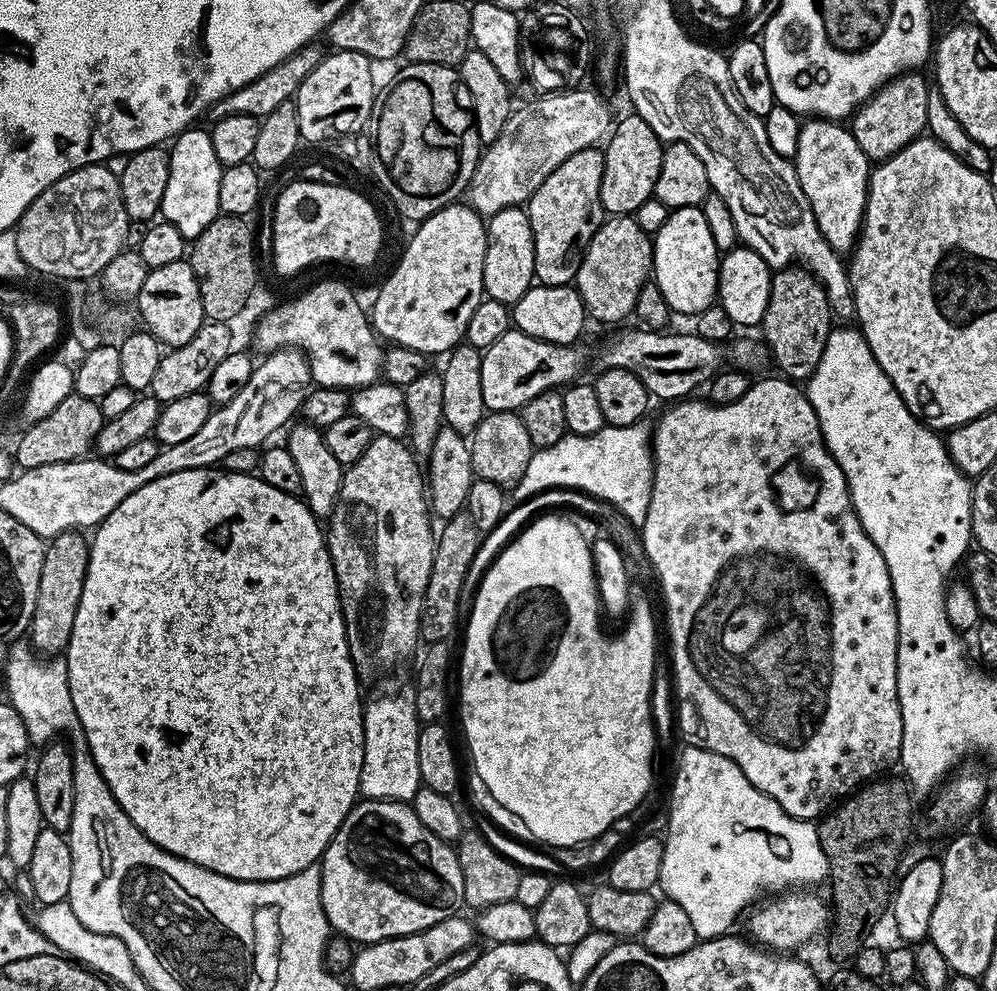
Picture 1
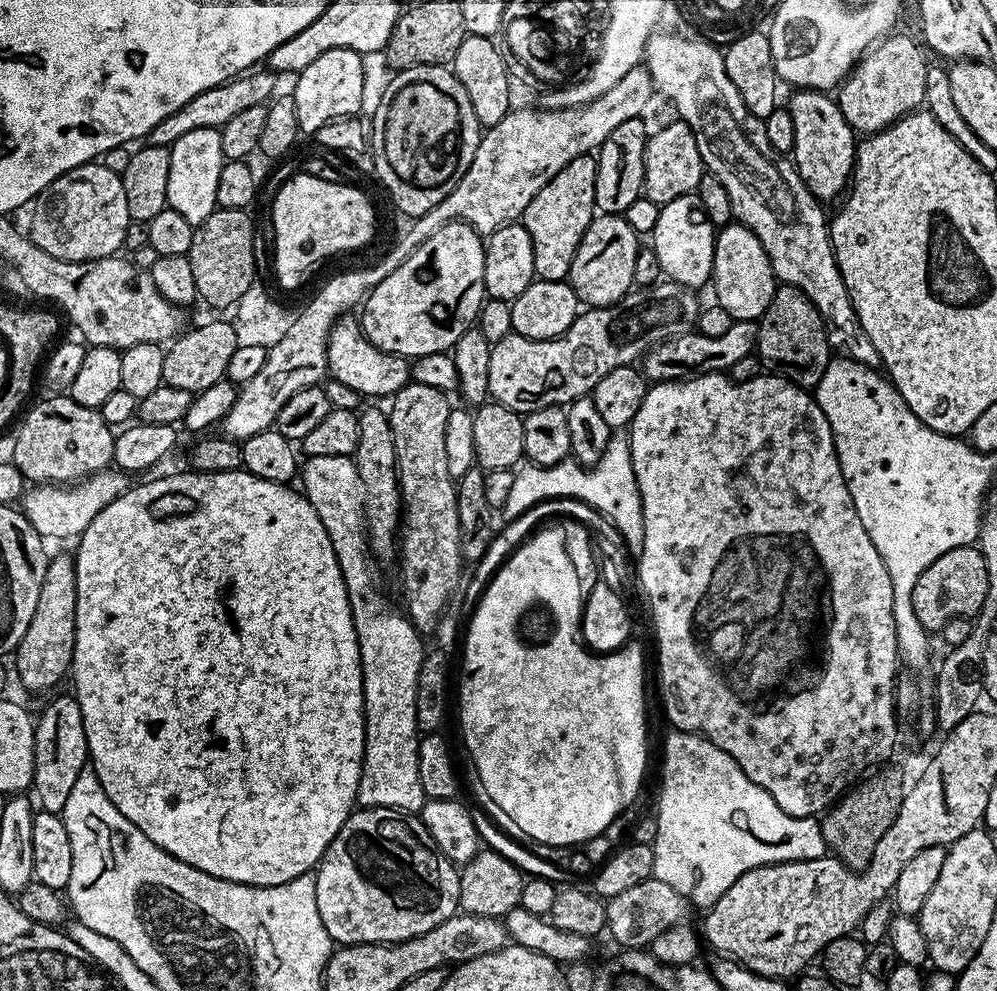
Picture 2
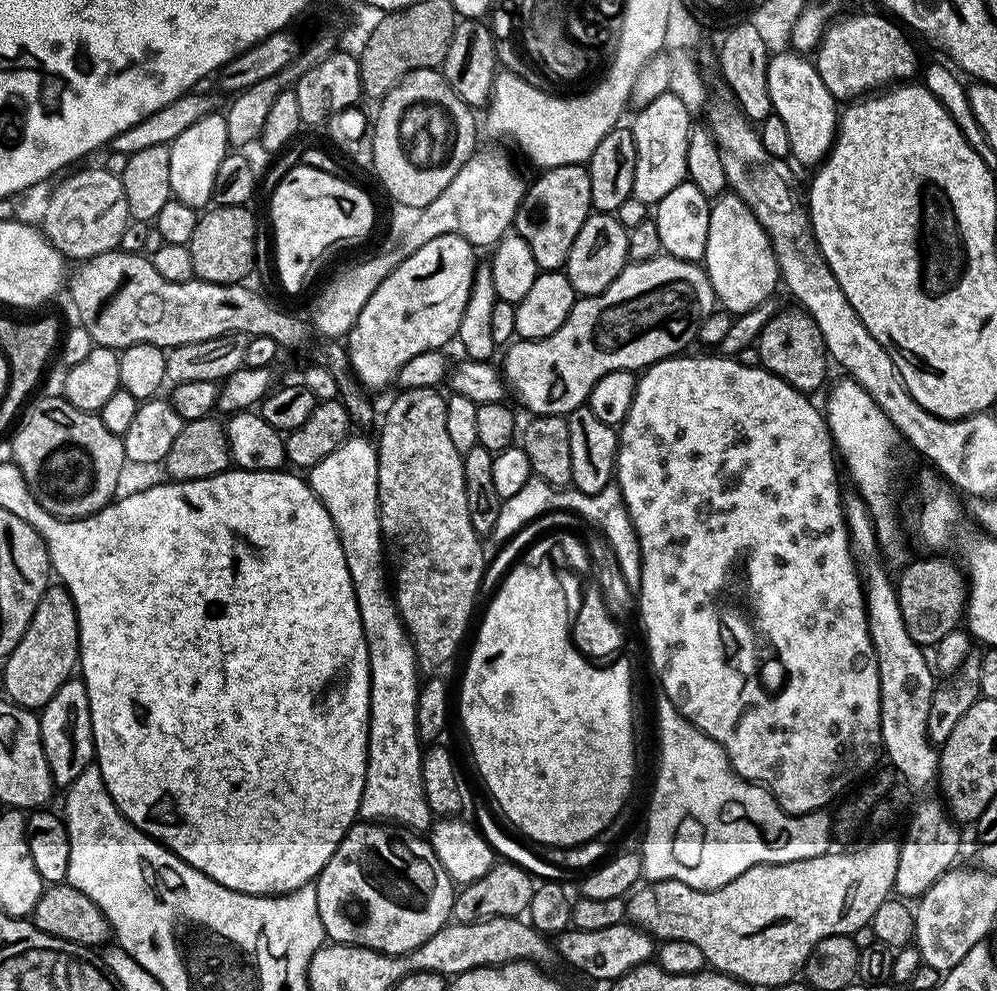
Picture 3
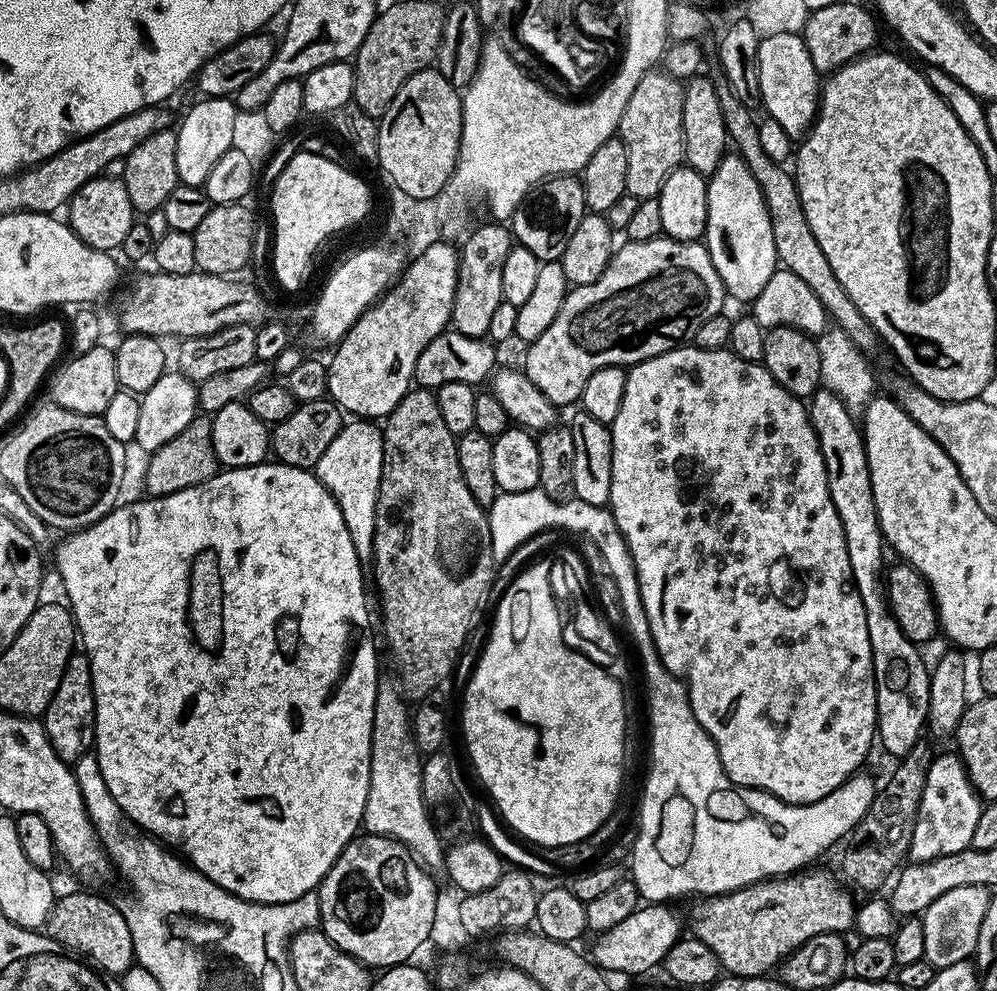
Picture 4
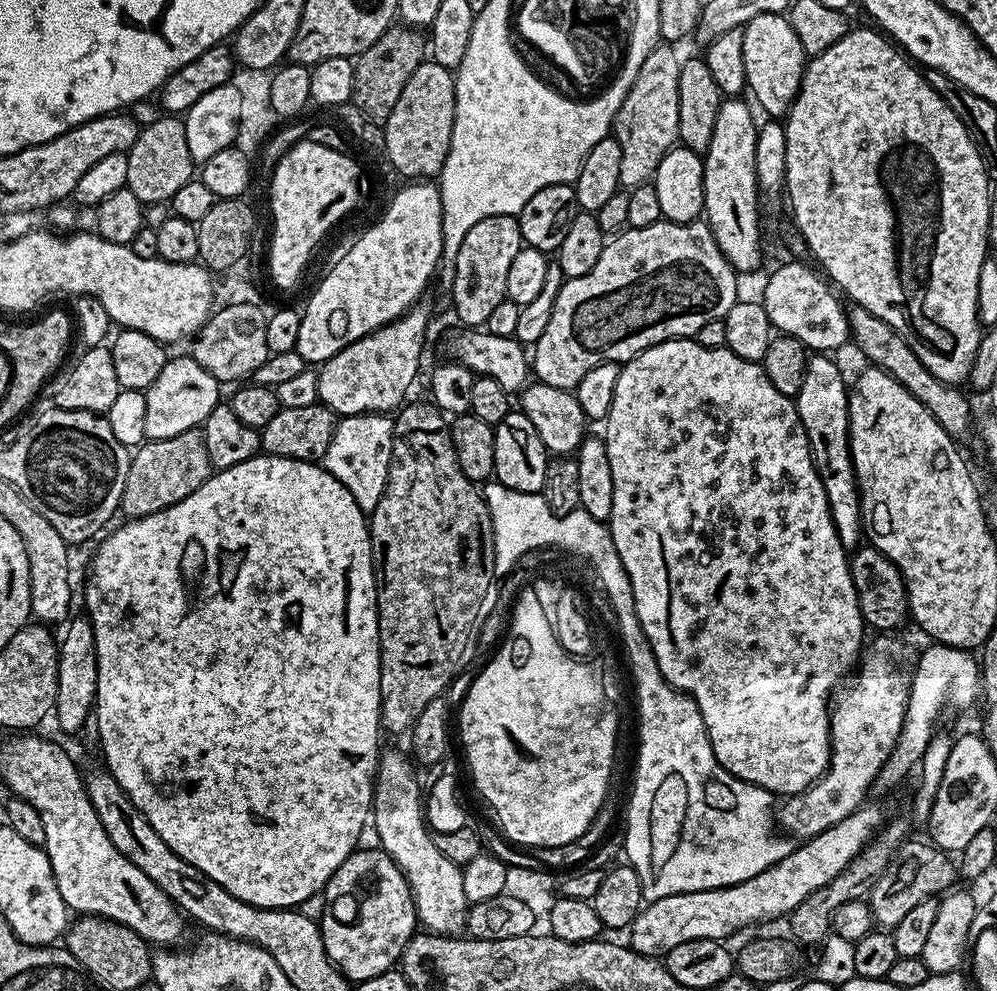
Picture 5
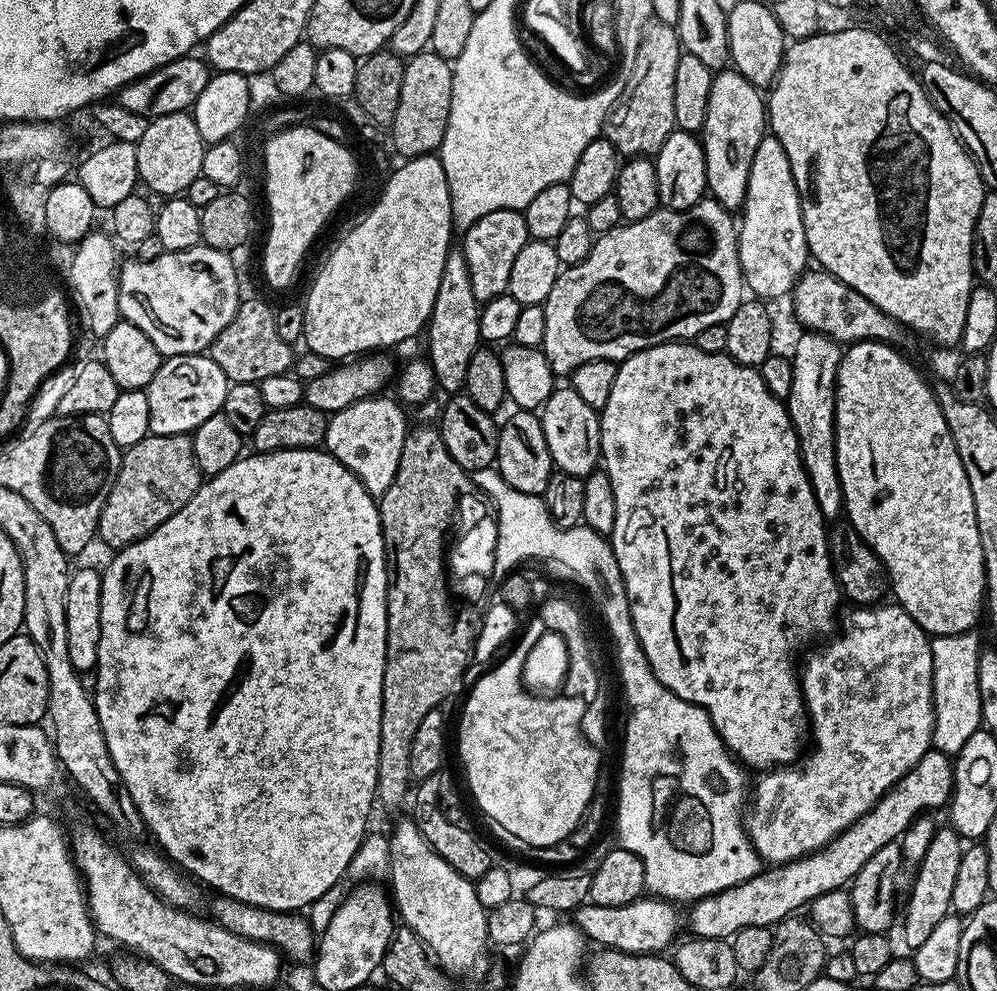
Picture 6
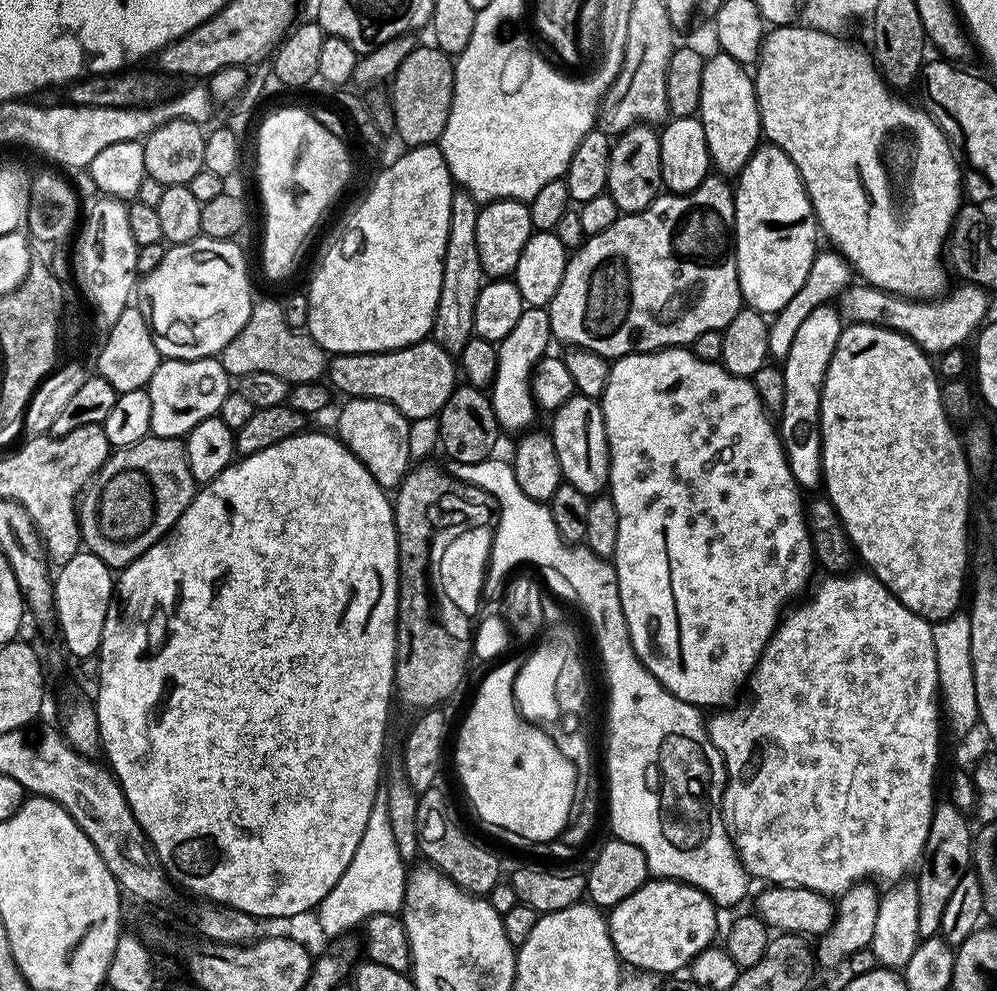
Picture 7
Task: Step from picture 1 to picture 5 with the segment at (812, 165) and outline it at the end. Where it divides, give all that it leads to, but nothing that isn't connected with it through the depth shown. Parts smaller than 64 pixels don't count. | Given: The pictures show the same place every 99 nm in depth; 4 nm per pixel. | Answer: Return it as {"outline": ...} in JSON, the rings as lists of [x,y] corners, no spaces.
{"outline":[[[778,12],[758,14],[743,29],[742,59],[746,61],[747,91],[752,92],[751,99],[760,103],[762,111],[772,115],[769,117],[787,117],[804,77],[806,53],[802,42],[798,42],[798,34],[794,34],[787,15]]]}

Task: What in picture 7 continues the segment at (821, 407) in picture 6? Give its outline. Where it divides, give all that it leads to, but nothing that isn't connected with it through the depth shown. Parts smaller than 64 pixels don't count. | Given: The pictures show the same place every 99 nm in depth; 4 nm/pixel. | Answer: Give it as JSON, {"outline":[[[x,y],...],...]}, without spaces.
{"outline":[[[831,303],[820,304],[802,321],[802,326],[798,326],[790,354],[782,360],[786,402],[782,402],[782,410],[778,413],[778,431],[780,441],[784,443],[790,474],[794,474],[796,483],[804,490],[819,489],[824,478],[820,446],[820,391],[844,325],[841,313]]]}

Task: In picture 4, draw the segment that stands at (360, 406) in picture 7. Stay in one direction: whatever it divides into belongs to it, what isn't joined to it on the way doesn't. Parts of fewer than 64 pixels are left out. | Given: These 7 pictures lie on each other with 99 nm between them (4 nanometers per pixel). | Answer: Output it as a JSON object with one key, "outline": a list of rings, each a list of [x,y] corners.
{"outline":[[[368,418],[349,419],[340,429],[338,438],[330,442],[326,454],[318,458],[314,469],[322,486],[326,486],[334,502],[338,502],[338,510],[342,510],[342,518],[346,518],[346,530],[350,530],[354,550],[358,552],[358,558],[362,562],[372,560],[376,503],[384,465],[384,434],[372,424],[375,423]]]}

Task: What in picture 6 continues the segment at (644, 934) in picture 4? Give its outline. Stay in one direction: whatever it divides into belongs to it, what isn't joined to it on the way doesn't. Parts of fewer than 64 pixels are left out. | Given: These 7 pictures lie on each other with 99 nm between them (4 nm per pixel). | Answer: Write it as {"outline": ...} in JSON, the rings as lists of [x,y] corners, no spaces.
{"outline":[[[929,750],[926,755],[915,764],[912,769],[903,776],[898,783],[893,786],[889,792],[885,792],[883,796],[881,796],[880,801],[875,804],[875,806],[865,814],[865,816],[859,816],[858,819],[854,821],[853,824],[849,826],[849,828],[844,829],[840,835],[836,836],[829,842],[829,844],[825,844],[823,848],[820,849],[819,852],[809,852],[807,856],[799,856],[797,860],[790,860],[787,864],[777,864],[775,866],[769,867],[768,869],[761,871],[760,875],[755,876],[754,878],[750,878],[746,882],[742,882],[738,886],[730,886],[726,890],[722,890],[721,892],[715,892],[713,896],[702,896],[699,900],[695,901],[691,905],[692,913],[689,916],[686,916],[686,924],[693,928],[693,933],[696,936],[705,936],[706,938],[714,938],[715,940],[723,940],[725,938],[731,938],[735,936],[738,930],[746,930],[746,926],[762,926],[763,928],[772,928],[773,926],[780,923],[781,920],[785,920],[787,916],[791,916],[793,914],[799,913],[801,909],[805,906],[812,903],[814,898],[818,898],[822,894],[826,894],[830,890],[838,890],[839,888],[844,888],[845,886],[851,885],[852,879],[856,877],[858,874],[858,870],[862,870],[862,866],[868,859],[870,859],[875,852],[878,850],[882,850],[882,846],[886,846],[887,844],[899,841],[900,837],[904,835],[904,831],[907,828],[911,828],[912,821],[916,819],[917,816],[921,815],[925,810],[932,810],[928,808],[940,808],[943,809],[945,805],[947,805],[948,801],[952,798],[952,770],[954,764],[950,759],[949,753],[946,752],[938,752],[935,750]]]}

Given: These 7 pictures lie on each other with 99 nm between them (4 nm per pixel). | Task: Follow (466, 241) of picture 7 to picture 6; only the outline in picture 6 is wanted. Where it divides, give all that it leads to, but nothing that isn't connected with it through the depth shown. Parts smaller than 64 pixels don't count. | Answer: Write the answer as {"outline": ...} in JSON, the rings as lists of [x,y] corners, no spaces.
{"outline":[[[452,246],[448,249],[446,266],[442,266],[442,282],[438,282],[438,298],[434,298],[432,313],[426,325],[426,337],[428,336],[428,353],[426,359],[432,365],[436,375],[436,387],[444,394],[460,394],[465,391],[467,366],[470,358],[477,348],[481,347],[480,338],[480,309],[481,301],[474,298],[474,290],[470,290],[470,270],[466,266],[464,249],[460,246]]]}

